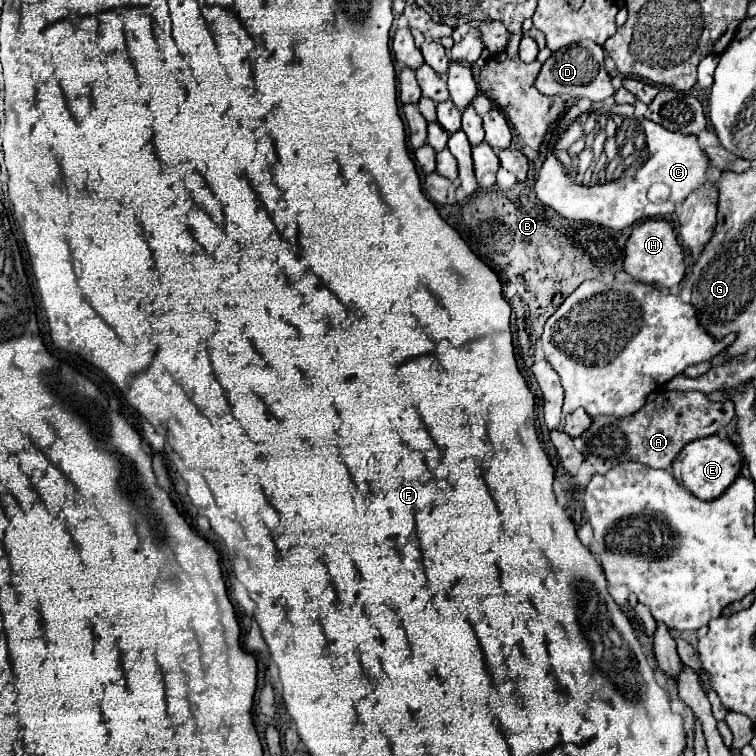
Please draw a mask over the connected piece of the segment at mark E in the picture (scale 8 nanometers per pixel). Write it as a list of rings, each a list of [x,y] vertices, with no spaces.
[[[713,434],[713,436],[699,438],[699,440],[693,440],[691,444],[687,444],[687,448],[683,448],[683,452],[679,452],[679,458],[673,460],[671,474],[685,490],[689,490],[697,498],[715,500],[739,476],[741,460],[743,458],[731,440],[719,438],[717,434]]]

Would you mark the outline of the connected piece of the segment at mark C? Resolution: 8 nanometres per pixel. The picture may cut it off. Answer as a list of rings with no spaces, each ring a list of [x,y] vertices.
[[[639,120],[645,132],[645,154],[623,172],[619,180],[595,186],[583,186],[569,180],[563,164],[555,156],[552,147],[547,149],[547,158],[539,170],[535,182],[537,198],[557,210],[567,220],[595,222],[611,230],[625,230],[639,220],[667,218],[673,214],[675,206],[681,204],[699,184],[705,184],[709,160],[697,144],[697,136],[683,136],[681,132],[671,132],[655,122]]]

